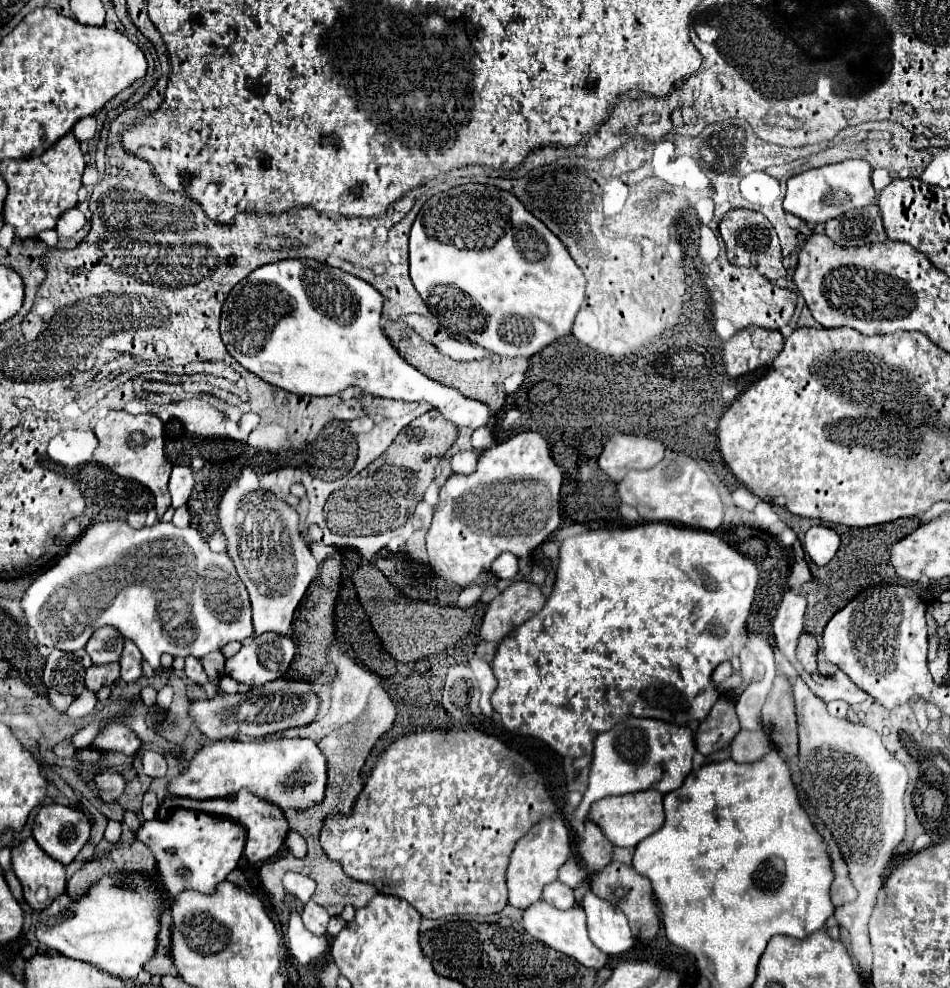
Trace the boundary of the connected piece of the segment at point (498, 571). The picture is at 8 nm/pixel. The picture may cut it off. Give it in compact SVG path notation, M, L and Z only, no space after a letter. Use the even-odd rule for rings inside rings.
M502 553L494 563L492 563L492 573L498 579L512 579L518 573L518 557L512 553Z

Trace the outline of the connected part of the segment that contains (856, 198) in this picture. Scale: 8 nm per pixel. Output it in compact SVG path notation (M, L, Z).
M850 159L850 161L834 163L834 165L824 165L824 167L794 175L792 179L788 179L784 211L804 219L806 223L826 223L830 219L840 217L848 209L866 207L876 197L870 175L872 175L872 167L862 159Z

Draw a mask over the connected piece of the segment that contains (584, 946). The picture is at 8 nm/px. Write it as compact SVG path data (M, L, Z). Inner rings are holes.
M538 901L536 905L530 905L526 911L524 911L524 917L522 917L522 925L524 929L538 941L546 943L548 947L564 953L564 955L570 955L574 957L578 963L582 963L584 967L588 969L596 969L600 971L606 961L608 961L608 955L602 953L588 937L588 931L586 931L586 913L582 907L572 907L568 911L560 911L552 905L548 905L546 901Z

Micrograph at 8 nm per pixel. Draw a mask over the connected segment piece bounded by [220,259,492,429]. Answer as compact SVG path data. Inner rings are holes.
M284 259L278 263L262 265L232 289L232 293L222 305L220 335L222 335L222 343L226 345L226 351L246 371L258 375L262 381L276 385L284 391L296 395L328 397L354 385L360 387L364 393L372 393L384 399L400 399L410 403L428 401L450 423L458 427L470 427L470 429L484 427L492 417L490 409L480 401L460 395L452 387L428 379L418 369L408 365L396 353L396 349L380 329L380 311L382 311L382 297L366 281L350 273L344 273L342 269L334 269L312 259L306 261Z

